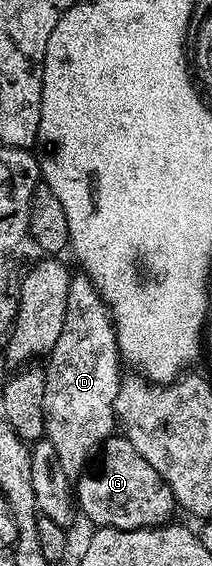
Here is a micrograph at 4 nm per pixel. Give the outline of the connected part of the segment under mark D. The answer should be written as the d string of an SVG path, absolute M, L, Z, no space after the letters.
M85 275L71 276L64 327L60 330L60 339L56 339L56 347L49 351L48 360L50 362L44 365L44 437L52 443L52 447L56 447L56 455L60 458L60 467L64 467L64 475L77 479L91 464L103 443L115 432L114 400L122 378L120 372L118 373L120 354L114 334L114 321L110 318L110 310L102 302L98 288Z

